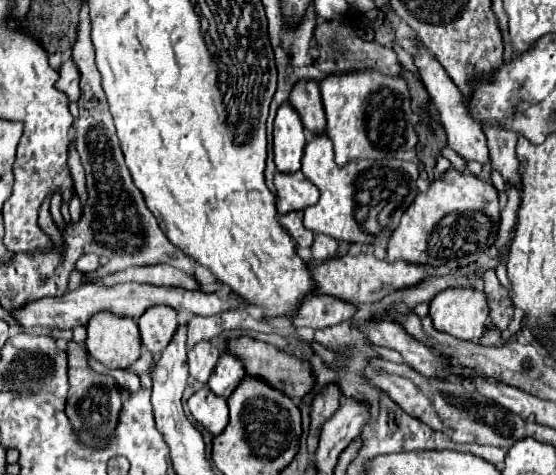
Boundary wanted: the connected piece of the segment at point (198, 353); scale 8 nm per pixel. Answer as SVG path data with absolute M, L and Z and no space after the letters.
M198 343L196 347L192 347L188 351L188 365L190 365L190 375L200 381L206 383L208 377L214 371L214 365L220 357L220 349L212 343Z

